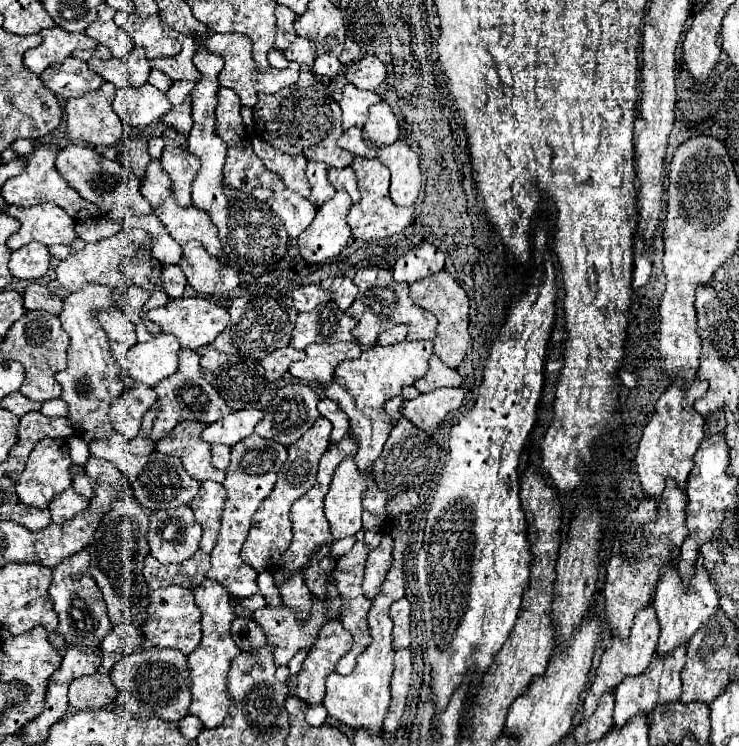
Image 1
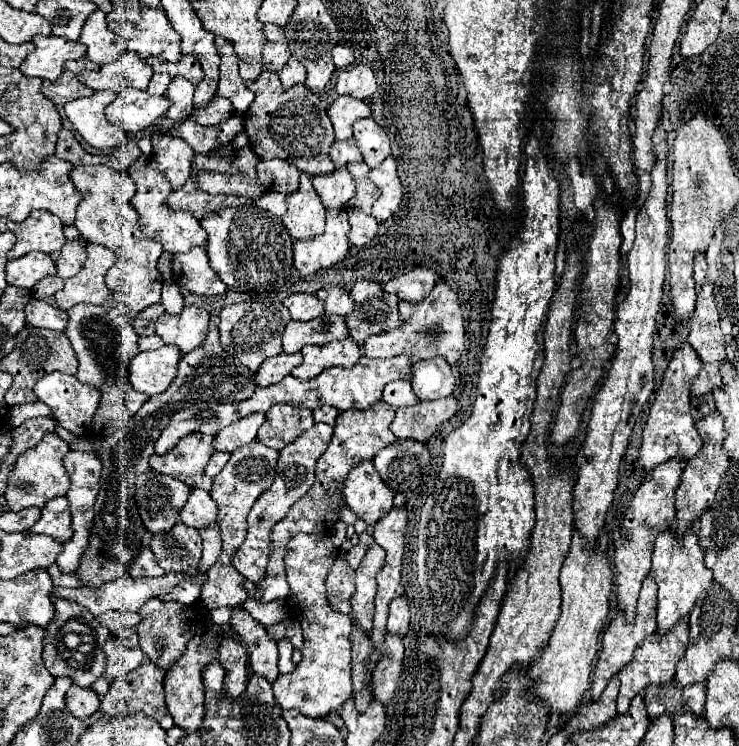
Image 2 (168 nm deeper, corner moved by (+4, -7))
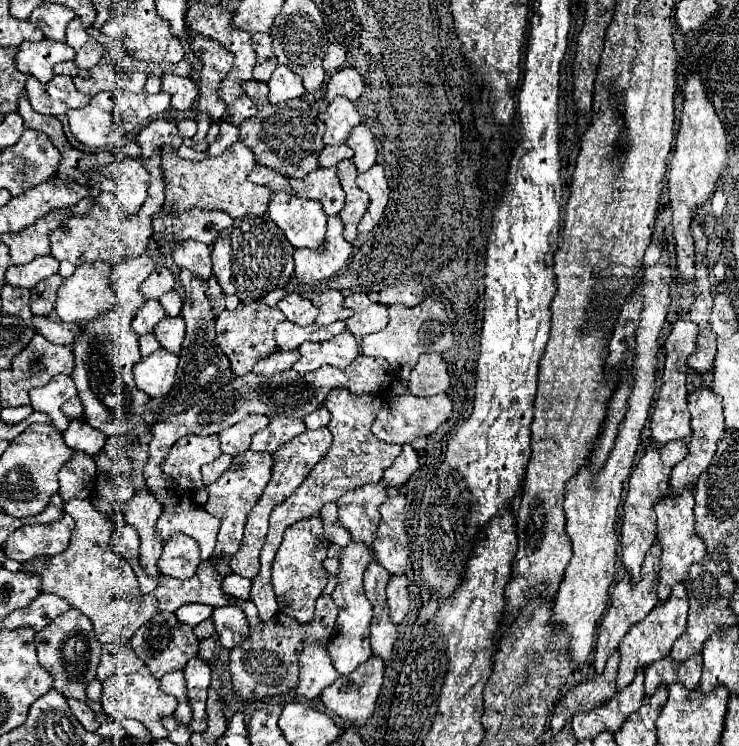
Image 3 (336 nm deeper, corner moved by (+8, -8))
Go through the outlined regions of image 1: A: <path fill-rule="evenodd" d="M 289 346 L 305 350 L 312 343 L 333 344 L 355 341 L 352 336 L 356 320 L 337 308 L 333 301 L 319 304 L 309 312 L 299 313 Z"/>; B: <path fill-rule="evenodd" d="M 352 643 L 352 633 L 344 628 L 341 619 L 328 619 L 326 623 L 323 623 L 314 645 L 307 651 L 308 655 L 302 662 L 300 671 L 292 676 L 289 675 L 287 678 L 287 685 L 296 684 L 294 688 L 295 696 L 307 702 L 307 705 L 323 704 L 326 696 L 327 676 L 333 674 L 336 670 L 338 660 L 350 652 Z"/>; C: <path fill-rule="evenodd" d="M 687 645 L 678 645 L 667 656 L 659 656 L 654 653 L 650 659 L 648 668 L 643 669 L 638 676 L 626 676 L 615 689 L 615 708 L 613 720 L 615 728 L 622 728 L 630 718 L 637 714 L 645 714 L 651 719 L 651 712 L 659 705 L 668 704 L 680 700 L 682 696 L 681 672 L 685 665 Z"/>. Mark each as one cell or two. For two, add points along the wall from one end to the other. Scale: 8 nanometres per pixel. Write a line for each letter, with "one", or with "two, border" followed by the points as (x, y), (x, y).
A: one
B: one
C: one

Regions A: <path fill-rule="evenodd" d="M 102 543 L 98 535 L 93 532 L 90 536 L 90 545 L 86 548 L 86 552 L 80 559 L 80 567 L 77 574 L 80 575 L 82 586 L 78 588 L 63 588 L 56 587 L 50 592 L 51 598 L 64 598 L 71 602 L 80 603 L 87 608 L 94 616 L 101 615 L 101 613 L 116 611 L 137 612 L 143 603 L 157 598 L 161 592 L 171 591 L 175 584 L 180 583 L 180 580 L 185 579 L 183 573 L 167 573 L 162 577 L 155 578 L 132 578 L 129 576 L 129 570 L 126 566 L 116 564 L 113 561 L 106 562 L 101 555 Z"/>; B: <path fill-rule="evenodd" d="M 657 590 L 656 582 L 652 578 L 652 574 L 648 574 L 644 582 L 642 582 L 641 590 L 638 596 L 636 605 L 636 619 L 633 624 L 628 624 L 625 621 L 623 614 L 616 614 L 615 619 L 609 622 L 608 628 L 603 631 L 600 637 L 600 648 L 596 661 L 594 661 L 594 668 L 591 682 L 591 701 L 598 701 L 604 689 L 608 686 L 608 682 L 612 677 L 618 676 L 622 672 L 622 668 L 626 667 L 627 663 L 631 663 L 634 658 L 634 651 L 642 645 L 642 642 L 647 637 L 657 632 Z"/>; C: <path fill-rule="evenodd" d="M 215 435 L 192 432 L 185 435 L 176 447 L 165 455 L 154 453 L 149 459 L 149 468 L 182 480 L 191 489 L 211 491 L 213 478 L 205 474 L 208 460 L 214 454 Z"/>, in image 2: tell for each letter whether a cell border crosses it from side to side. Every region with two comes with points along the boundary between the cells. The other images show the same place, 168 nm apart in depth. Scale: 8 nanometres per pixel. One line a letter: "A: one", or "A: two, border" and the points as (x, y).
A: two, border (127, 575), (104, 582), (96, 587), (82, 586)
B: one
C: one

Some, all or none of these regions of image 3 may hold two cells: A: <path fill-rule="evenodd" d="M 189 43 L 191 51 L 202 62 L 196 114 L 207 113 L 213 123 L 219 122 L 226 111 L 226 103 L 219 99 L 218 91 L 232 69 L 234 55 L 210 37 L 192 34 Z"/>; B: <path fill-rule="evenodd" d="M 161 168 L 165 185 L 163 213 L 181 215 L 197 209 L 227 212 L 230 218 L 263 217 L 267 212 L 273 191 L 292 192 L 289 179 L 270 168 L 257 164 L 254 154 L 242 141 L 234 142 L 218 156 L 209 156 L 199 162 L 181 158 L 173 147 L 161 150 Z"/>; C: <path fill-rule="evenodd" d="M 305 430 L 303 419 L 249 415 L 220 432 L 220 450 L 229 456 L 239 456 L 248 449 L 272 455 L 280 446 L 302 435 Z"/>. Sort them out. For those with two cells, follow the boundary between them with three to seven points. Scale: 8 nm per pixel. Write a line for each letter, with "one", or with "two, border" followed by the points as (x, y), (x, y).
A: one
B: two, border (256, 162), (247, 177), (252, 182), (265, 185), (273, 190)
C: two, border (269, 417), (268, 423), (251, 438), (250, 448)

